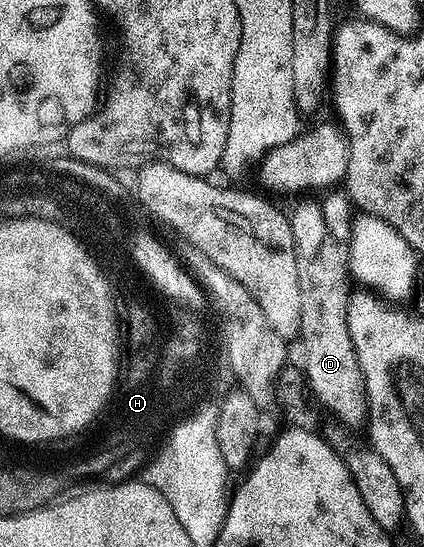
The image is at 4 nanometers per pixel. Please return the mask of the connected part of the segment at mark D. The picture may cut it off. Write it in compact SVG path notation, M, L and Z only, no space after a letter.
M302 204L299 206L298 209L295 210L295 212L292 212L292 215L290 216L290 225L292 226L292 238L294 239L294 253L296 254L296 278L300 278L300 326L298 327L298 331L300 333L300 341L302 340L302 348L304 351L306 351L306 364L304 363L304 377L308 383L309 389L312 391L313 397L315 396L328 408L331 408L332 411L335 412L337 419L339 421L342 421L345 425L348 426L355 426L354 424L362 424L365 425L368 420L368 402L366 401L366 387L364 386L364 374L360 370L360 362L356 358L356 350L352 346L352 334L348 334L348 302L350 301L350 293L352 291L352 285L349 284L349 280L352 280L352 273L350 269L350 253L347 251L345 247L342 248L340 245L337 244L336 241L333 240L332 237L330 237L330 228L328 225L326 225L326 216L324 213L322 213L322 208L318 204Z

